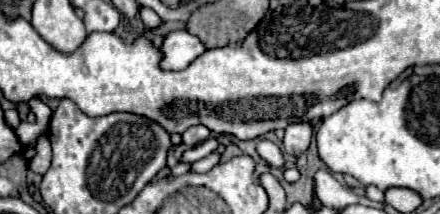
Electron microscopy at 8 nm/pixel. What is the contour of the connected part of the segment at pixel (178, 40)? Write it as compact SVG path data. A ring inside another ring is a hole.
M187 30L171 32L165 36L165 42L161 46L163 70L185 70L205 50L205 44Z

